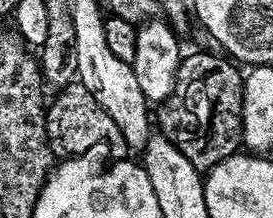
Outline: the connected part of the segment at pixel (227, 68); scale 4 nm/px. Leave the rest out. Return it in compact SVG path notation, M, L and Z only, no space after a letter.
M185 53L172 95L154 110L159 133L165 134L201 172L222 164L241 149L244 141L244 74L235 61L216 54Z

